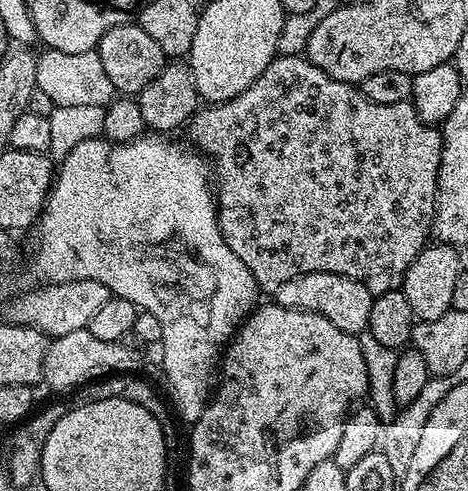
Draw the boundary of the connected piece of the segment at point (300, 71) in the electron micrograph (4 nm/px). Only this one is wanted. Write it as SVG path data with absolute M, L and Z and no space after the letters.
M304 56L274 57L272 63L235 99L210 104L198 108L193 114L187 132L194 146L211 162L211 173L215 178L215 200L217 203L217 222L221 237L239 255L243 267L251 271L258 290L262 294L276 294L277 289L297 276L305 276L311 271L327 271L335 275L349 277L365 284L374 295L400 289L405 282L407 267L421 254L431 237L433 216L437 206L437 176L441 162L440 128L426 125L419 119L412 100L403 103L371 103L362 95L360 88L342 81L331 79L323 70L315 67Z

